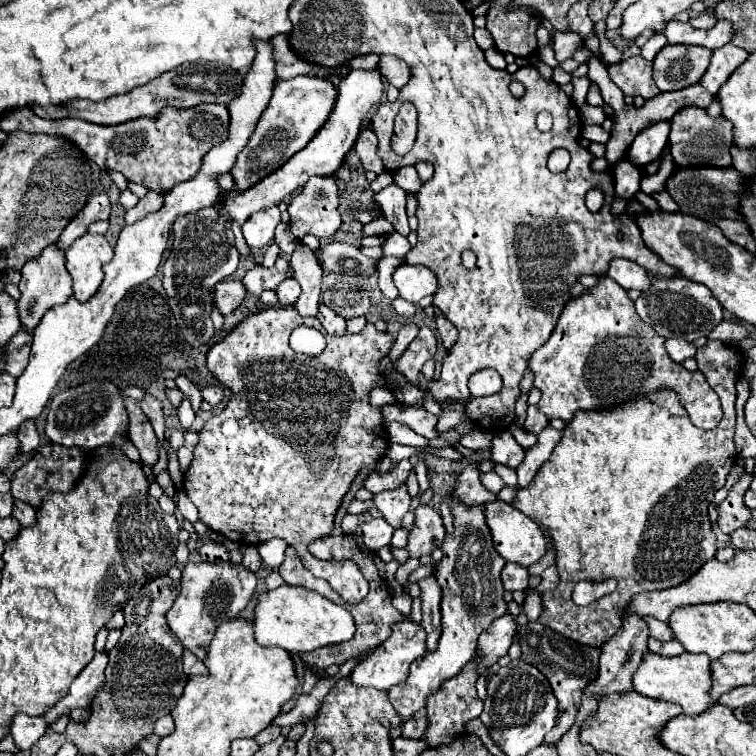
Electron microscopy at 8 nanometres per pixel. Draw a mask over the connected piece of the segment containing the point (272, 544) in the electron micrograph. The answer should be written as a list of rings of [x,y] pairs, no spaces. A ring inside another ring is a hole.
[[[270,540],[258,546],[258,552],[264,560],[266,566],[270,568],[280,568],[282,560],[284,560],[284,550],[288,548],[288,544],[284,544],[284,540]]]

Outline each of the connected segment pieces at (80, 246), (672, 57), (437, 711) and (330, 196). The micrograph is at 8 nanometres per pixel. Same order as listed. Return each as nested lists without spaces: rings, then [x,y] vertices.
[[[84,234],[66,250],[66,270],[72,276],[74,298],[86,302],[102,284],[102,266],[114,252],[102,234]]]
[[[664,46],[654,58],[656,86],[662,92],[670,92],[700,82],[710,64],[710,54],[702,46]]]
[[[470,660],[460,674],[456,674],[452,680],[446,680],[442,688],[428,698],[426,710],[428,710],[430,726],[428,726],[428,732],[424,734],[424,740],[428,742],[428,746],[436,748],[440,744],[450,744],[456,736],[460,736],[460,732],[464,732],[464,724],[468,720],[482,714],[484,702],[478,698],[474,684],[476,684],[476,674],[472,672],[472,660]]]
[[[314,176],[304,188],[292,196],[288,204],[290,230],[302,240],[312,234],[320,240],[328,240],[340,226],[338,214],[338,188],[332,176]]]

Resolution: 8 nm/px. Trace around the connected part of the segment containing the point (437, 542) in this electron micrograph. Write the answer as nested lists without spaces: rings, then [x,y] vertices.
[[[418,506],[406,546],[410,558],[432,554],[434,548],[442,546],[442,542],[444,542],[444,524],[440,514],[430,506]]]

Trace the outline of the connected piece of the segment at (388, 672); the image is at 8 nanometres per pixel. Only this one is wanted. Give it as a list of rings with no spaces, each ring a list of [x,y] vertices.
[[[404,618],[400,624],[394,624],[392,626],[392,636],[382,642],[364,662],[360,662],[352,674],[350,674],[350,680],[354,686],[370,686],[370,688],[376,688],[376,690],[390,690],[392,686],[404,682],[410,674],[410,664],[424,656],[426,652],[426,632],[420,624],[412,622],[410,618]]]

